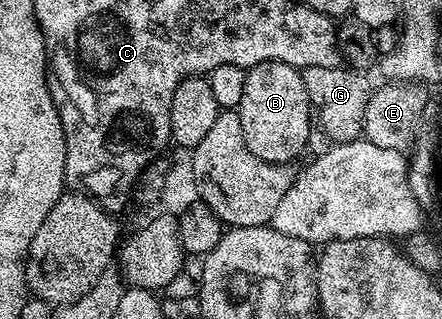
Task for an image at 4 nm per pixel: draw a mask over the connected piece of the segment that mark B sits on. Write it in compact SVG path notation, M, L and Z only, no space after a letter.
M280 61L257 63L249 68L236 110L244 141L260 161L290 165L298 154L306 151L312 108L299 68Z

